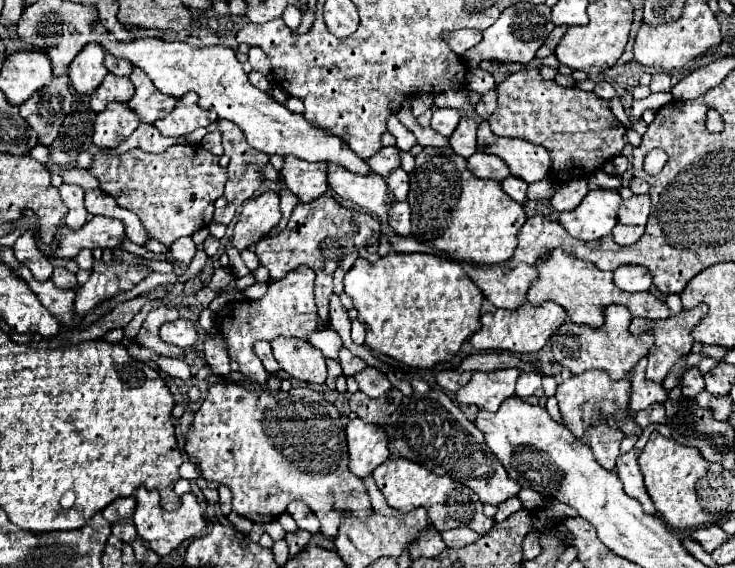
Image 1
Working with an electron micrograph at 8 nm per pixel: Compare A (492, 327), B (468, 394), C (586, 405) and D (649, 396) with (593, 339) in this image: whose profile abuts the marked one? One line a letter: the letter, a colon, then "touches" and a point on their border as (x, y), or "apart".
A: touches (557, 329)
B: apart
C: touches (603, 371)
D: touches (636, 364)

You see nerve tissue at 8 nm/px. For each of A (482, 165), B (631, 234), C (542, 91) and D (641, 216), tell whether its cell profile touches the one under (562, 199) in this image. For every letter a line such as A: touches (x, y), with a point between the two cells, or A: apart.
A: apart
B: apart
C: touches (574, 178)
D: apart

